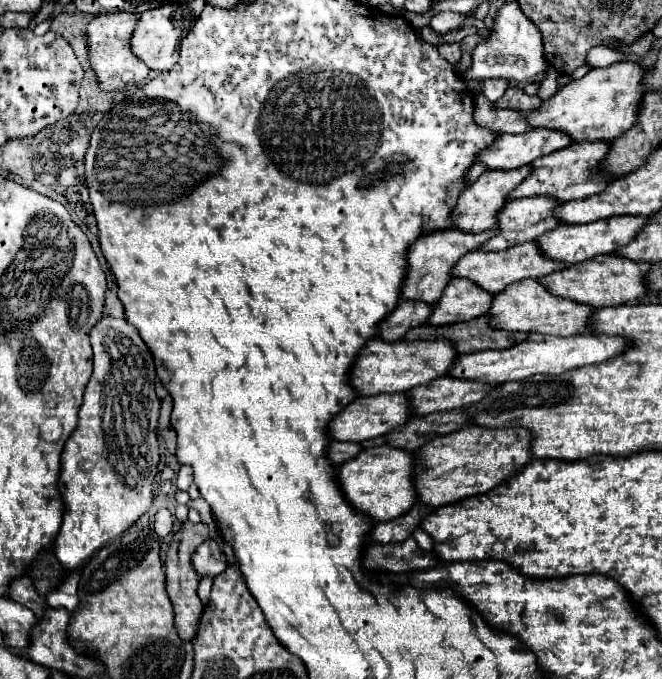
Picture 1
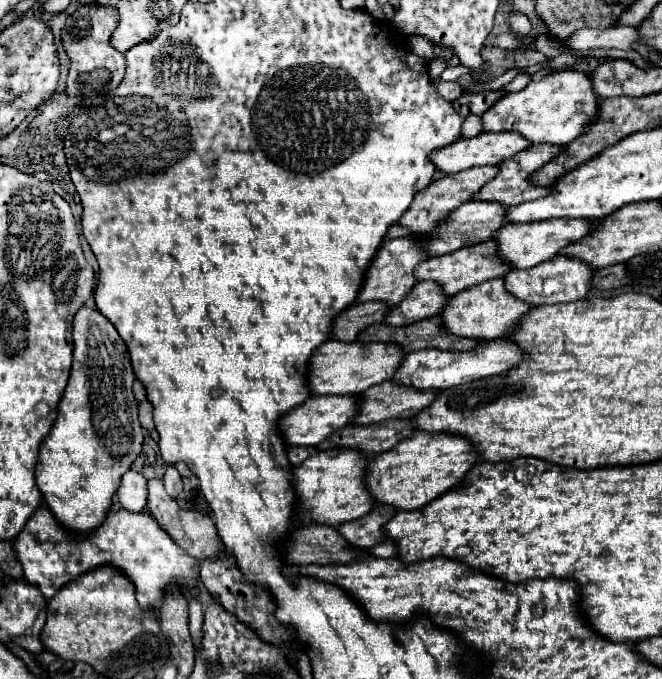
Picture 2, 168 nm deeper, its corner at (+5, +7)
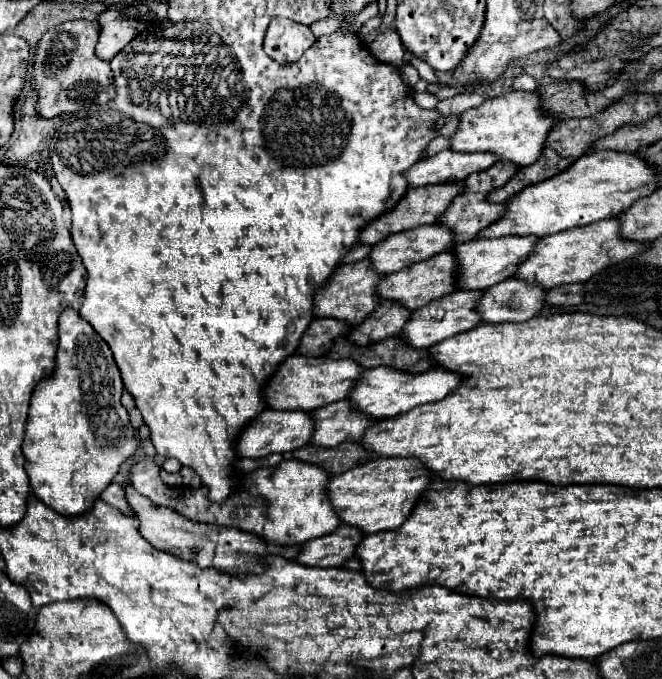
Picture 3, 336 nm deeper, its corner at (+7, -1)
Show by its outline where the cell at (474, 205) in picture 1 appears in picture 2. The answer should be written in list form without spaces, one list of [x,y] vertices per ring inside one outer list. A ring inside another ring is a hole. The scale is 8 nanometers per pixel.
[[[475,166],[475,168],[469,168],[469,170],[457,172],[457,174],[449,174],[443,180],[435,180],[435,184],[429,184],[429,188],[425,188],[425,192],[421,192],[421,194],[415,196],[413,204],[409,206],[409,210],[405,212],[405,216],[401,216],[399,224],[407,226],[415,234],[425,234],[425,232],[429,234],[429,232],[437,230],[439,224],[443,224],[455,208],[459,208],[461,204],[473,200],[473,196],[489,180],[493,180],[497,174],[499,174],[497,166]]]

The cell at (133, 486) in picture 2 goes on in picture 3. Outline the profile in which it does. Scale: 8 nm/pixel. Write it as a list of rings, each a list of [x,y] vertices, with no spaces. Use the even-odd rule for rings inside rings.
[[[111,482],[101,494],[99,494],[99,498],[103,498],[107,504],[111,504],[111,506],[117,506],[117,508],[121,508],[121,512],[127,512],[127,514],[131,514],[129,512],[129,508],[127,508],[127,502],[123,500],[123,486],[121,484],[117,484],[117,482]]]

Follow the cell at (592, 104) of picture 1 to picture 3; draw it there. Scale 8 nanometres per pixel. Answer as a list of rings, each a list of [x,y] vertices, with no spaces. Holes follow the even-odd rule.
[[[507,92],[495,98],[487,98],[481,106],[471,108],[461,114],[459,126],[455,134],[451,136],[449,150],[455,152],[491,152],[497,154],[501,162],[511,162],[519,168],[535,162],[535,156],[539,156],[539,148],[543,148],[543,136],[547,136],[547,128],[551,128],[551,120],[543,120],[539,112],[535,114],[535,96],[531,92]]]

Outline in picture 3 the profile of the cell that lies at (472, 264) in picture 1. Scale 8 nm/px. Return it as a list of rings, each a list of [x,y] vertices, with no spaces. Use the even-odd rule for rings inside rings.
[[[439,252],[437,256],[431,256],[427,260],[421,260],[419,264],[411,264],[399,272],[387,274],[377,284],[377,296],[381,300],[393,300],[405,306],[407,310],[417,310],[431,300],[437,300],[439,296],[451,294],[455,290],[455,256],[453,252]]]

